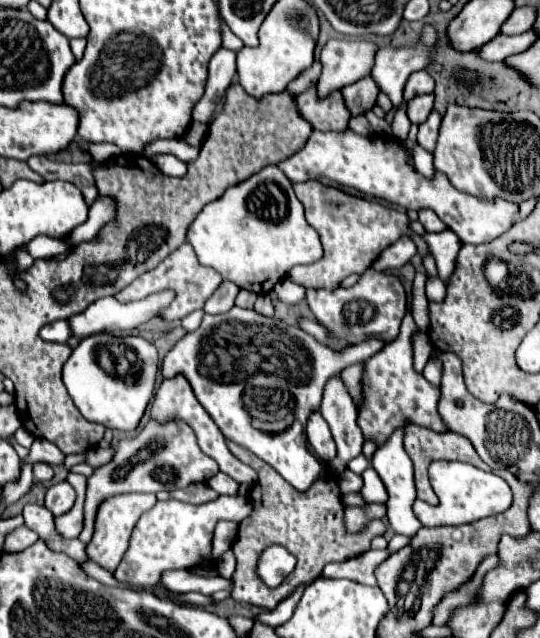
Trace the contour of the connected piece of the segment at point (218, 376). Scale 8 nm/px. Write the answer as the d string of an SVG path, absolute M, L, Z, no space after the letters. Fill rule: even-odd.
M233 307L231 311L227 313L221 313L221 315L205 315L203 317L203 323L197 331L193 333L187 333L163 359L163 365L161 365L161 375L167 379L167 377L173 377L175 373L183 373L189 381L191 381L191 387L195 391L195 397L199 399L199 403L205 407L205 411L211 415L211 419L217 423L217 427L221 429L221 433L225 435L227 441L233 441L237 445L241 445L243 449L251 451L253 455L257 455L259 459L263 459L265 463L269 463L271 467L275 467L275 471L281 473L281 477L291 483L297 491L307 491L317 479L325 477L327 471L325 471L325 465L307 449L307 435L305 435L305 425L307 425L307 417L319 409L319 401L321 401L321 395L323 395L323 387L327 383L329 377L333 377L335 373L343 371L347 365L353 365L355 361L367 361L371 355L375 355L377 351L383 349L383 341L379 339L367 339L359 345L351 345L349 349L341 351L341 353L335 353L331 351L329 347L317 343L311 335L307 335L303 329L295 327L295 325L289 325L281 319L267 319L259 313L255 313L253 309L241 309L241 307ZM239 335L247 335L247 339L257 339L259 343L253 341L253 351L261 351L261 355L257 355L259 359L279 359L279 375L277 373L263 373L263 371L255 371L253 369L253 363L251 365L245 365L249 363L247 355L249 353L239 353ZM253 387L263 387L263 389L271 389L271 393L277 395L277 401L281 403L281 411L277 413L277 421L283 423L283 427L279 431L261 431L257 427L257 423L253 423L253 417L249 415L249 411L245 409L245 393Z

